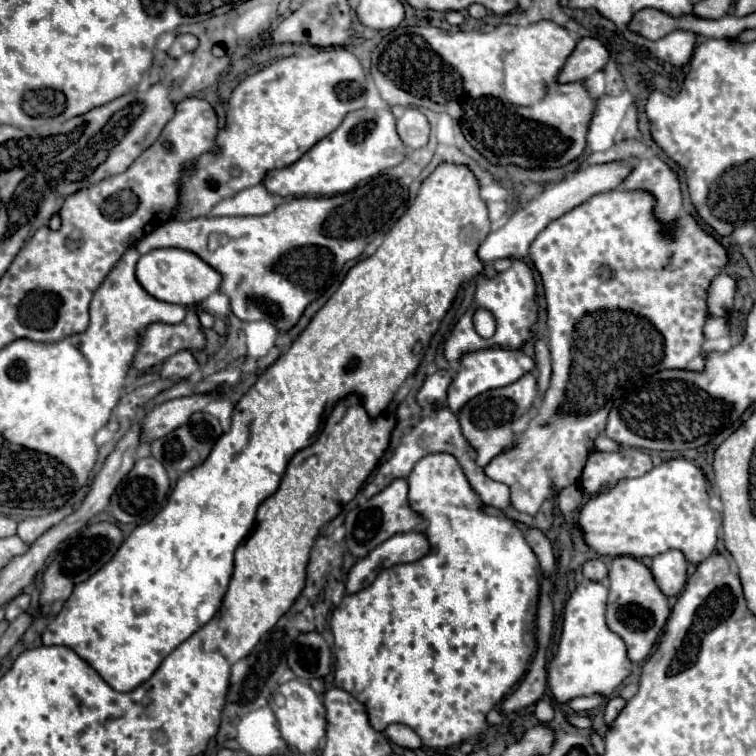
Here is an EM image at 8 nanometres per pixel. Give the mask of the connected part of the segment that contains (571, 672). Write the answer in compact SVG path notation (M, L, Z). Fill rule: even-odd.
M582 581L566 601L558 653L548 665L548 687L558 703L592 695L602 695L608 699L632 673L632 663L626 655L622 637L606 627L606 597L608 587L602 581Z

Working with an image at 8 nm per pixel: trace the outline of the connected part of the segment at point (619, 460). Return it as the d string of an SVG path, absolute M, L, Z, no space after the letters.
M622 447L618 451L594 451L582 471L580 487L588 495L612 489L620 479L640 477L654 467L652 457L640 449Z

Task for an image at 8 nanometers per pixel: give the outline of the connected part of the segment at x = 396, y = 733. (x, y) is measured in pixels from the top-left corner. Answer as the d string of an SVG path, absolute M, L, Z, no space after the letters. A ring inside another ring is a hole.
M390 725L390 727L386 729L386 737L388 737L392 743L396 743L398 747L412 749L412 751L422 745L420 737L418 737L410 727L406 727L406 725Z

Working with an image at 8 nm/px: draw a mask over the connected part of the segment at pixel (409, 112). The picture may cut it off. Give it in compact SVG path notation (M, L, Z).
M406 109L396 121L396 131L406 149L420 149L428 143L430 125L418 109Z

